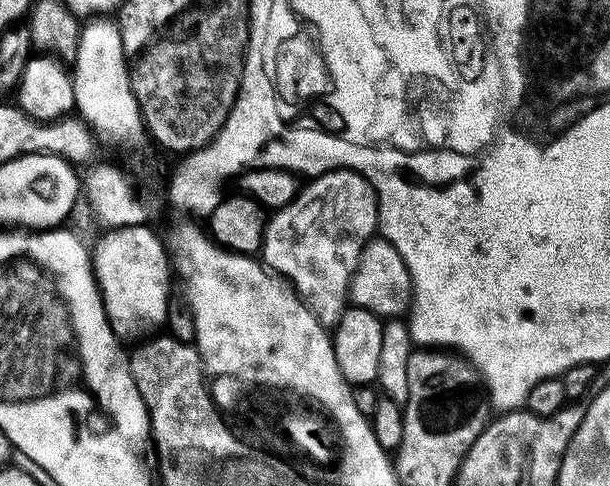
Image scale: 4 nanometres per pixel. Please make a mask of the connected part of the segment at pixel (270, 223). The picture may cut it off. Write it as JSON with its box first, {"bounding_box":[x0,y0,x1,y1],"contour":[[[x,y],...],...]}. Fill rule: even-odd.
{"bounding_box":[262,169,380,327],"contour":[[[331,169],[328,173],[321,173],[319,177],[307,183],[309,185],[305,184],[290,204],[283,205],[267,218],[266,229],[269,234],[316,233],[316,237],[265,236],[262,261],[273,274],[279,275],[285,282],[290,283],[296,296],[320,320],[321,325],[335,327],[349,304],[348,288],[358,267],[358,259],[377,232],[380,208],[376,202],[376,188],[369,183],[363,173],[355,173],[352,169]]]}

